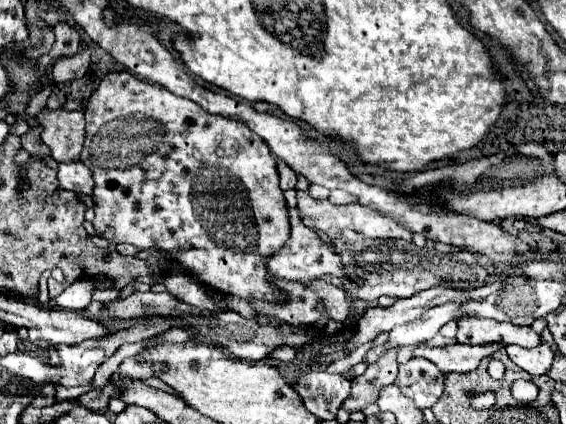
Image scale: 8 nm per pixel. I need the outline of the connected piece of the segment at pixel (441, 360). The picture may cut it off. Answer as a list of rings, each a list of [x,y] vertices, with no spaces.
[[[493,342],[487,346],[443,346],[443,348],[429,348],[425,344],[417,346],[413,356],[421,356],[431,360],[439,370],[447,372],[471,372],[479,366],[483,358],[489,358],[497,350],[505,350],[501,342]]]

